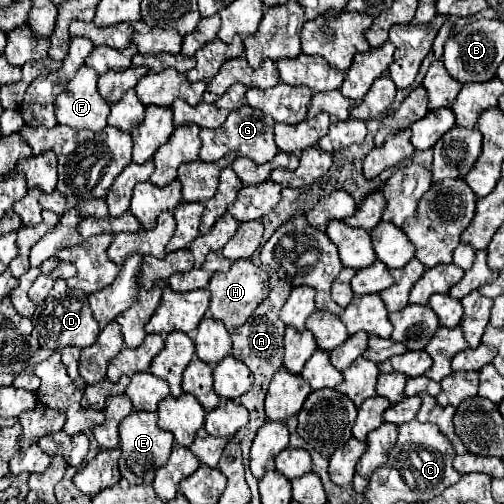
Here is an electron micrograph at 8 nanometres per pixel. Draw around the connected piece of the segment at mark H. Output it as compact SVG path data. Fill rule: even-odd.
M242 258L242 260L236 260L228 272L216 272L210 278L208 290L212 292L210 314L214 318L222 320L226 324L226 330L234 330L234 328L242 326L252 316L252 312L258 308L258 304L264 302L266 296L270 294L268 272L260 266L256 266L252 260Z

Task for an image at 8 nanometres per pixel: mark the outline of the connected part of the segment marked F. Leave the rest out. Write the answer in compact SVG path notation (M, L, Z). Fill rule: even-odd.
M82 66L76 76L56 98L56 118L70 128L88 128L100 132L106 126L110 104L98 94L98 74L90 66Z

